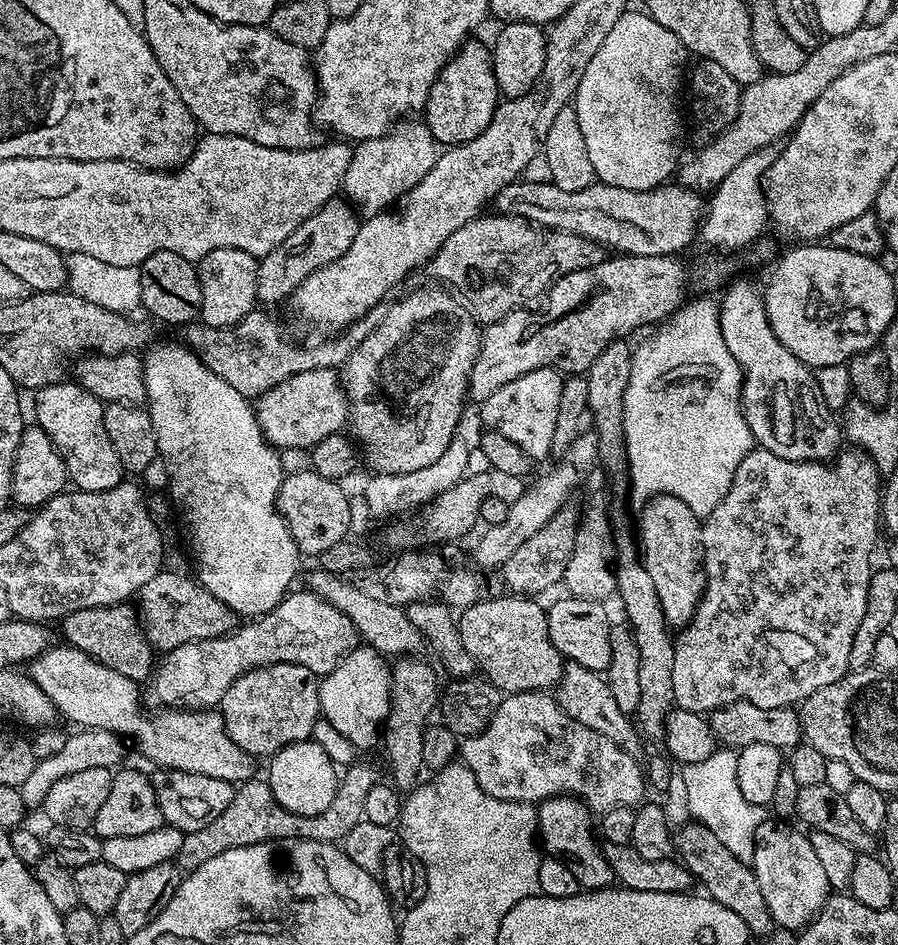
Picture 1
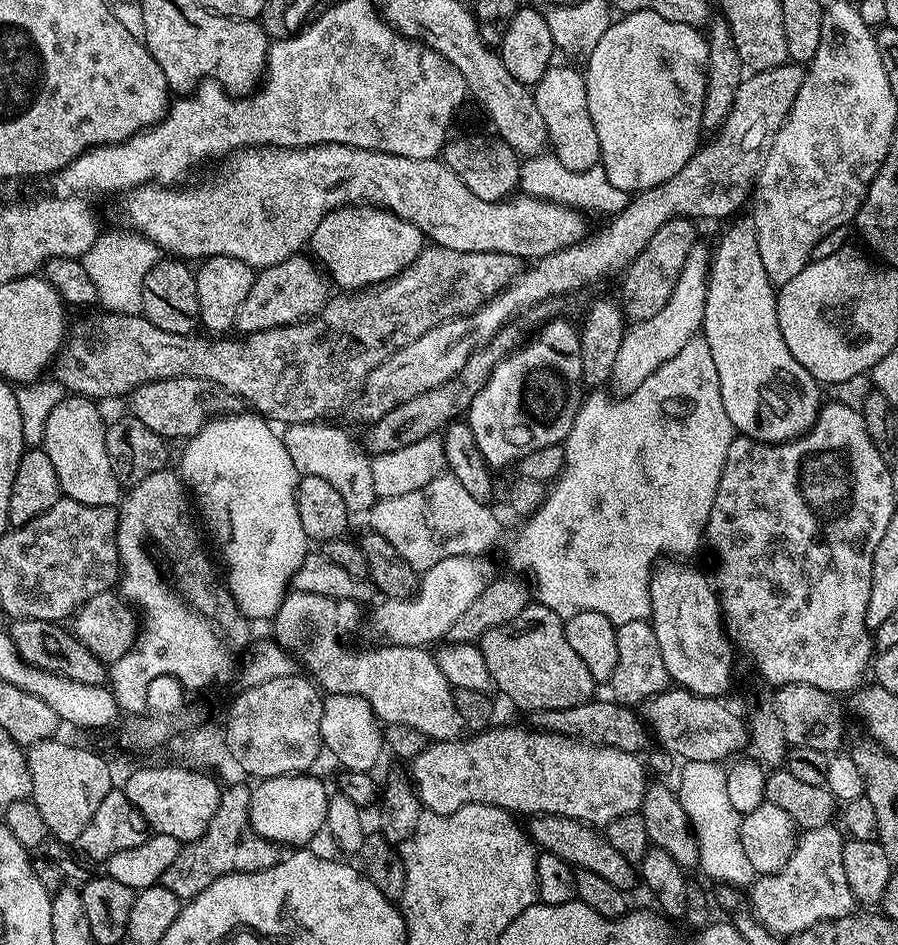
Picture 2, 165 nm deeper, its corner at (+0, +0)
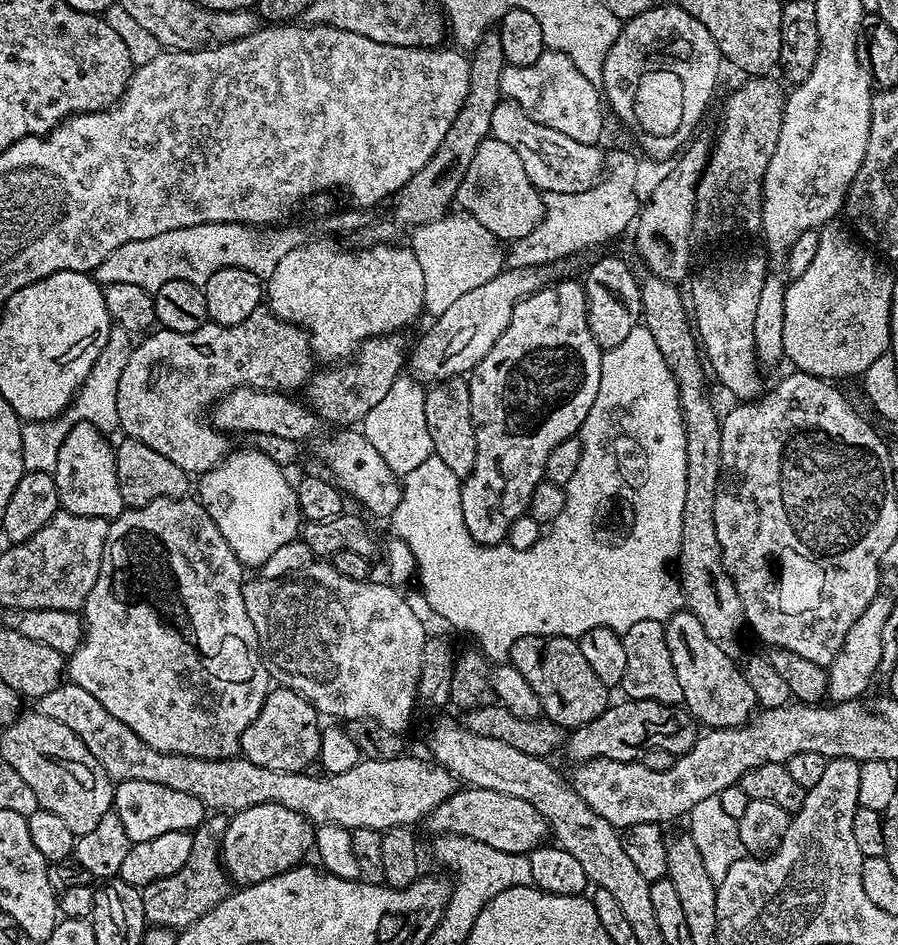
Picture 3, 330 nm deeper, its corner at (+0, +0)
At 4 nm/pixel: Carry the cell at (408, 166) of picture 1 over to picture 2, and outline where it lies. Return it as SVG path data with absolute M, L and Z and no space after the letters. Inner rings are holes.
M349 206L336 208L314 230L310 252L322 265L331 283L340 290L371 288L391 280L426 246L426 238L410 222L406 222L387 208L379 206Z

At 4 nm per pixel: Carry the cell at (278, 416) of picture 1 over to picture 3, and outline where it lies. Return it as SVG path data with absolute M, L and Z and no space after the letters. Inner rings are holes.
M505 267L496 277L482 286L462 295L455 303L451 303L440 316L431 321L428 333L410 352L410 372L421 382L449 380L455 376L471 373L473 368L490 354L494 342L506 330L510 318L514 314L514 306L525 300L553 279L551 267L512 268Z

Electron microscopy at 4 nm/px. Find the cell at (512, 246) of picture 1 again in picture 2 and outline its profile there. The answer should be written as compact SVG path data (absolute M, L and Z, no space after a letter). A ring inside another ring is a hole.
M432 244L425 246L397 276L385 280L371 288L336 294L328 305L311 320L301 320L299 324L287 324L261 332L236 334L231 338L209 338L207 335L170 334L154 326L143 314L131 316L126 313L98 311L97 316L88 316L80 325L67 333L64 347L54 361L55 379L69 393L86 396L97 402L105 402L111 396L127 397L138 386L158 382L166 378L193 376L206 378L224 390L240 397L259 415L280 426L289 424L315 424L332 418L335 412L349 407L360 395L369 374L390 354L402 346L422 338L426 330L438 326L456 316L469 316L487 302L493 300L501 290L510 286L522 271L519 256L494 254L493 252L463 252L446 250Z

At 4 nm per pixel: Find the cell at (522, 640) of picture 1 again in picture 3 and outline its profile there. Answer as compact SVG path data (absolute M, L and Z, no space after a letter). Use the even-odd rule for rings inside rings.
M527 636L516 644L510 663L534 686L543 715L566 730L598 718L610 703L610 690L586 663L579 643L570 636Z

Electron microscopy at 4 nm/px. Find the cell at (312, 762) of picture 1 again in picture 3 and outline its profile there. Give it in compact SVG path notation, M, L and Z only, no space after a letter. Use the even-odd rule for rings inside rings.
M259 804L250 806L246 810L235 813L229 819L228 829L224 835L224 846L222 849L222 863L224 871L228 873L237 885L247 886L257 884L263 880L274 878L286 870L297 867L304 855L313 851L316 842L316 828L312 821L307 820L298 810L290 810L286 806L277 804Z

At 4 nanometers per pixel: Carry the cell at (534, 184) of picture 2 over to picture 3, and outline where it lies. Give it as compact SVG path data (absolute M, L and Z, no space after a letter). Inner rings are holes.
M609 149L604 157L605 174L590 190L578 194L545 195L546 216L534 231L509 243L506 262L512 268L537 268L598 246L620 235L635 223L642 207L638 198L638 160L628 150Z

